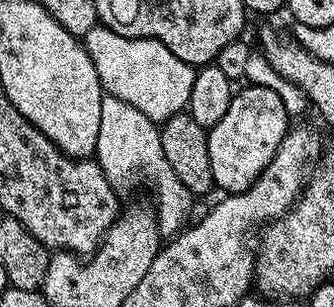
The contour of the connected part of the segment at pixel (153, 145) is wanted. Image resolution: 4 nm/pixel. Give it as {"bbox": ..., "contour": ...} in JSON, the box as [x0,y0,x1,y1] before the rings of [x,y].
{"bbox":[94,95,195,238],"contour":[[[104,95],[98,101],[97,120],[96,152],[94,154],[94,159],[97,161],[100,168],[103,169],[103,174],[105,175],[105,177],[107,177],[107,182],[111,184],[112,190],[116,192],[118,197],[123,198],[125,197],[125,194],[131,193],[140,184],[141,178],[143,178],[144,182],[150,186],[153,198],[155,200],[155,204],[153,204],[153,211],[157,220],[157,228],[159,233],[167,238],[179,234],[181,230],[184,229],[184,226],[188,223],[188,220],[190,219],[190,208],[192,208],[193,206],[195,196],[190,192],[188,188],[184,187],[184,185],[180,183],[178,176],[171,169],[171,164],[169,164],[167,158],[163,156],[161,131],[158,123],[153,122],[152,120],[150,120],[149,117],[144,116],[143,112],[141,112],[139,108],[134,108],[131,106],[131,104],[127,104],[126,101],[119,100],[118,97],[111,97],[109,95]]]}

